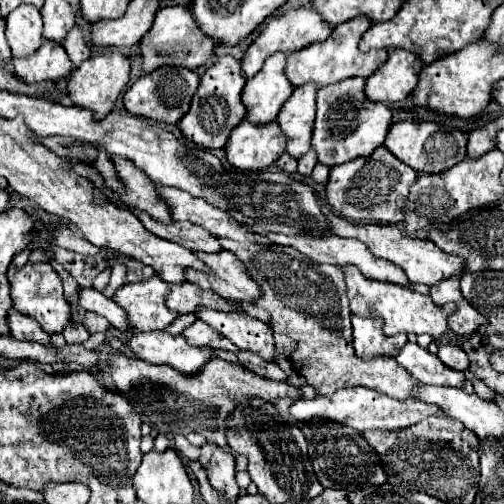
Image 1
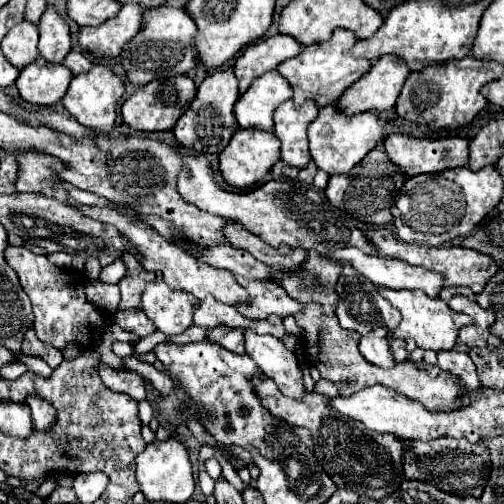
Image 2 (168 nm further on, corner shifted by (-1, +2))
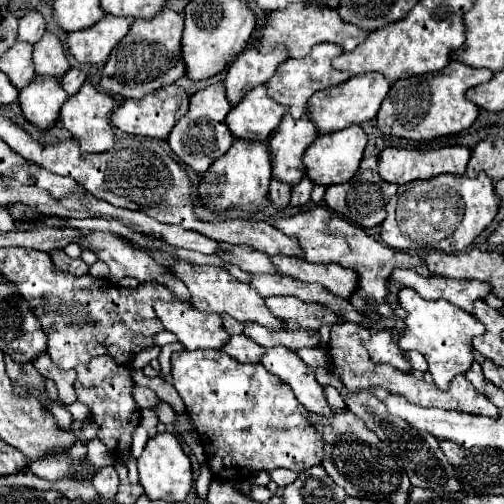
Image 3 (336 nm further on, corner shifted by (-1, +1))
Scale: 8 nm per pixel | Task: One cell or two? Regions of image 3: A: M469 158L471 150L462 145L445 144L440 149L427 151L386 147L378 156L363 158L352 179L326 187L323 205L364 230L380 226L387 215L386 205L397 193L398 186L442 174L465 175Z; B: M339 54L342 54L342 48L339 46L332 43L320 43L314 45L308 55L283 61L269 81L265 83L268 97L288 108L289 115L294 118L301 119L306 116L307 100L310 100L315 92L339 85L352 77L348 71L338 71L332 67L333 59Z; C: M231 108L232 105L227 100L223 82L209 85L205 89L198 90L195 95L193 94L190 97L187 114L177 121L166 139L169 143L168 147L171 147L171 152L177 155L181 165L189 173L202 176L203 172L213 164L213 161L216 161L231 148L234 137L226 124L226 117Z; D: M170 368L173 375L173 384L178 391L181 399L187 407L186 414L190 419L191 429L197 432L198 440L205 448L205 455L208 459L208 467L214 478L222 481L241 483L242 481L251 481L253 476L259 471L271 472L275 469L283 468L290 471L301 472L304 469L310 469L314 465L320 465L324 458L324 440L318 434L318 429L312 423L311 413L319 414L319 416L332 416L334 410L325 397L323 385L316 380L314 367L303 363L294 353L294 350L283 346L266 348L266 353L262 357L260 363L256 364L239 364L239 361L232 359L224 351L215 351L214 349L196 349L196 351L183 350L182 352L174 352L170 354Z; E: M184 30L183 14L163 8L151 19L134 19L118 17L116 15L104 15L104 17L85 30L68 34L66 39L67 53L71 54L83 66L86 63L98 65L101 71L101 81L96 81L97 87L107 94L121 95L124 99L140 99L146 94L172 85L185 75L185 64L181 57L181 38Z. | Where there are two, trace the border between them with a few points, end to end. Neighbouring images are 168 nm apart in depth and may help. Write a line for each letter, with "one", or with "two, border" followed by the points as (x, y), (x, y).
A: two, border (378, 156), (376, 162), (378, 174), (384, 180), (392, 182), (397, 186)
B: one
C: one
D: two, border (260, 361), (290, 388), (296, 400), (310, 413)
E: two, border (132, 20), (126, 33), (111, 49), (106, 61), (99, 67)

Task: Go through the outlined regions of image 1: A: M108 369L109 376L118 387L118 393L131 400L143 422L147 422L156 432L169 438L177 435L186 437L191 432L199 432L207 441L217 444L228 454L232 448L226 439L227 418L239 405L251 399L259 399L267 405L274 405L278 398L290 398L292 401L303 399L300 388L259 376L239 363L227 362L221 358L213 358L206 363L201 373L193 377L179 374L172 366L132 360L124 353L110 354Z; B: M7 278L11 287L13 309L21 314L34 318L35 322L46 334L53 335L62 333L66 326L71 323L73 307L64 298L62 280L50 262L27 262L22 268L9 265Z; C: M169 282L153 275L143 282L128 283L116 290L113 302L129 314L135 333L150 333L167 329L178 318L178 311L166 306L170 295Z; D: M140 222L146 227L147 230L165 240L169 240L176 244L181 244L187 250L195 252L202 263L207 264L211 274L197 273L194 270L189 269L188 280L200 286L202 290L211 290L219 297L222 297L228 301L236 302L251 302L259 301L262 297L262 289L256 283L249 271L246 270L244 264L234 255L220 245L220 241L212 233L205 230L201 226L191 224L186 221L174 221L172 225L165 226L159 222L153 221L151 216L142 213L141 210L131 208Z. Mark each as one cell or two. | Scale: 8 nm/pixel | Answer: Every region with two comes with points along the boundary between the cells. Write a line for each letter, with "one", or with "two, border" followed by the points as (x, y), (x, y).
A: one
B: one
C: one
D: two, border (222, 248), (216, 252), (197, 251), (195, 253)

